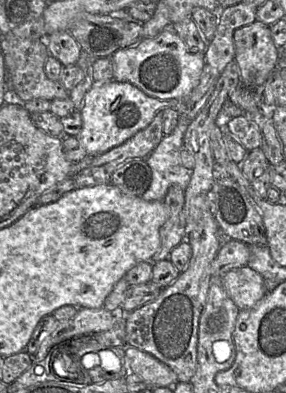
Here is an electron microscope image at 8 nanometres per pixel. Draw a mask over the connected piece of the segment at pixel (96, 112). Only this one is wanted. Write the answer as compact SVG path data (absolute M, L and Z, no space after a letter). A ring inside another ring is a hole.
M94 82L86 93L80 114L82 128L76 136L88 155L99 155L117 147L147 127L155 114L164 108L178 110L185 99L158 99L145 94L128 82Z

